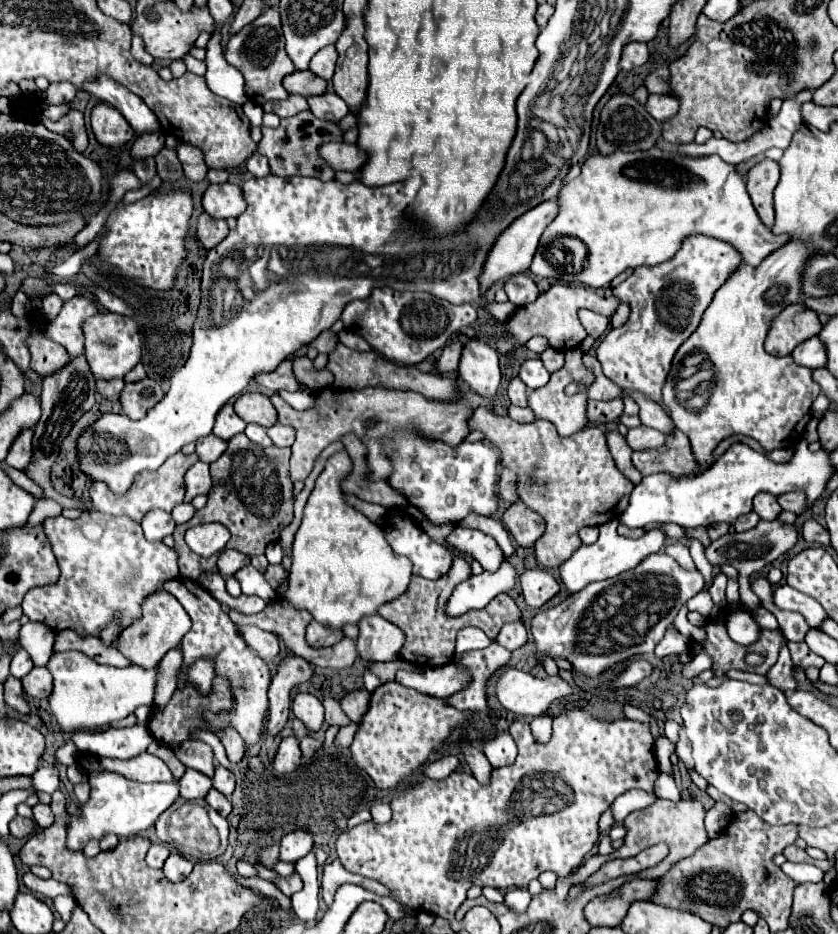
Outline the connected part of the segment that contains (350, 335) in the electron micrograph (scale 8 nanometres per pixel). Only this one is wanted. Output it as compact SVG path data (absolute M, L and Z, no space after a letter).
M343 329L338 333L339 341L345 346L362 352L371 351L370 345L362 338L360 335L349 331L348 329Z

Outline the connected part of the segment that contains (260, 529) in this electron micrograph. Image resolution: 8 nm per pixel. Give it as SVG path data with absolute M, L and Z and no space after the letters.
M243 433L235 435L229 441L227 451L215 463L211 463L213 487L207 505L201 511L197 511L191 521L177 525L173 531L175 539L173 549L177 551L179 557L181 577L197 581L201 573L215 573L215 561L217 561L217 555L199 557L191 553L191 549L185 545L183 539L189 527L201 523L221 523L231 533L231 543L227 543L227 549L235 549L251 557L263 555L267 545L279 539L279 531L293 521L293 483L289 477L289 457L291 449L279 449L279 447L265 449L249 441Z

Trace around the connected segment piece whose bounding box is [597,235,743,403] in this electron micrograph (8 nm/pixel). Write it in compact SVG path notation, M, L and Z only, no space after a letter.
M689 235L683 239L681 249L677 251L677 255L673 259L669 259L661 265L655 265L655 267L649 267L649 265L637 267L631 277L627 277L623 283L613 287L613 295L619 297L623 303L631 305L631 317L623 327L611 329L607 333L607 337L601 341L601 345L597 349L597 359L601 361L603 373L611 381L615 381L621 389L641 391L643 395L647 395L655 403L659 403L663 381L671 367L673 355L677 353L679 345L697 329L715 291L731 277L731 273L741 263L743 263L741 253L727 241L719 241L719 239L707 237L707 235Z

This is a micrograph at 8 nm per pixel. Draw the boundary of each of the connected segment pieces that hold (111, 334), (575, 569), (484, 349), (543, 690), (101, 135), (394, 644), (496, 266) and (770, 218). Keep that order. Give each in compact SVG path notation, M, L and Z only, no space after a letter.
M97 313L83 323L85 357L95 379L123 379L141 359L141 335L133 319L117 313Z
M617 518L600 525L601 535L599 535L597 543L579 547L575 551L575 555L571 555L571 559L565 561L559 567L561 569L561 581L567 585L567 589L571 593L581 591L585 585L589 585L593 581L603 581L603 579L617 577L619 573L625 573L625 571L637 567L639 561L643 561L647 555L661 551L663 543L665 543L665 531L661 527L655 527L655 529L647 531L639 539L627 539L627 537L621 537L617 532L618 522L619 519Z
M471 339L461 351L459 377L467 383L471 391L489 399L495 397L501 383L497 351L485 341Z
M507 669L499 677L495 689L505 709L527 717L543 715L557 699L577 693L577 689L559 675L539 679L517 669Z
M99 103L91 111L91 127L97 141L105 147L121 147L135 139L133 127L111 105Z
M367 615L359 621L359 637L357 637L357 651L361 659L369 663L377 661L393 661L399 657L399 649L403 647L403 631L397 625L391 625L381 615Z
M557 199L543 201L541 205L531 209L527 215L513 221L511 227L499 235L497 245L491 249L491 253L489 253L489 257L485 261L483 273L481 273L481 289L483 291L487 291L491 287L491 283L497 281L499 277L509 277L513 273L523 273L523 271L529 269L529 265L533 261L533 255L535 255L535 249L537 249L537 243L539 243L539 237L545 231L545 227L557 217L557 213L559 213Z
M763 159L747 173L747 191L751 201L767 227L773 227L775 211L773 211L773 189L779 183L779 165L771 159Z

